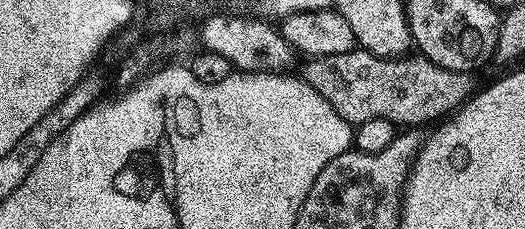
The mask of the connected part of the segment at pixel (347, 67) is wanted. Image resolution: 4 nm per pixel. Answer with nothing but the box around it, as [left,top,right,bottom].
[303,50,474,126]

